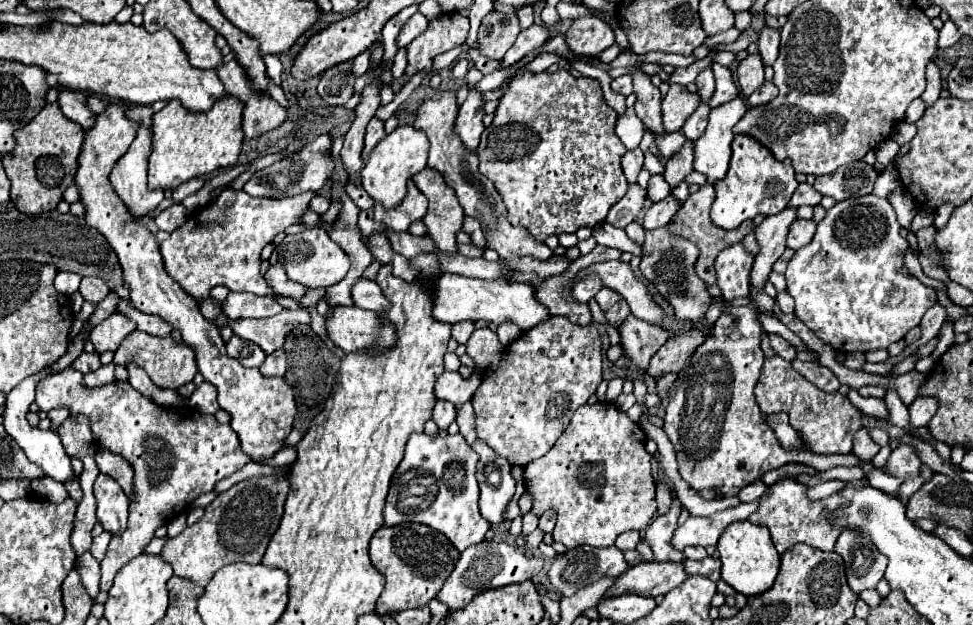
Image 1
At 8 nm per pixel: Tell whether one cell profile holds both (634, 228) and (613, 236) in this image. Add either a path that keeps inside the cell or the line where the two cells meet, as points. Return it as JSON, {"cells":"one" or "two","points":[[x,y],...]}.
{"cells":"two","points":[[624,229],[625,233],[629,236],[629,239],[632,239],[633,241],[635,241],[635,243],[638,243],[640,246],[642,246]]}

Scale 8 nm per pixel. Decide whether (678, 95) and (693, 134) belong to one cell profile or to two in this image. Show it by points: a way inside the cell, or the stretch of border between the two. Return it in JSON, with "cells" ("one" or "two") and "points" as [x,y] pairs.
{"cells":"two","points":[[681,132],[687,119],[695,113],[697,107],[702,102]]}

